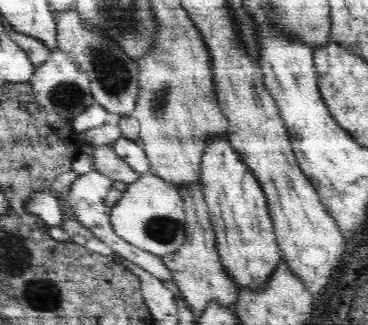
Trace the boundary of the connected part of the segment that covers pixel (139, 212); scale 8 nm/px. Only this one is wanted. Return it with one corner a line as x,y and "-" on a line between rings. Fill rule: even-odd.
141,175
128,185
120,201
111,208
111,224
115,234
129,244
153,255
177,254
186,241
185,206
178,189
156,175

